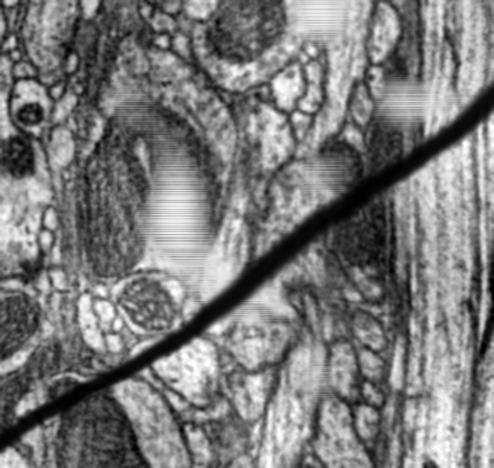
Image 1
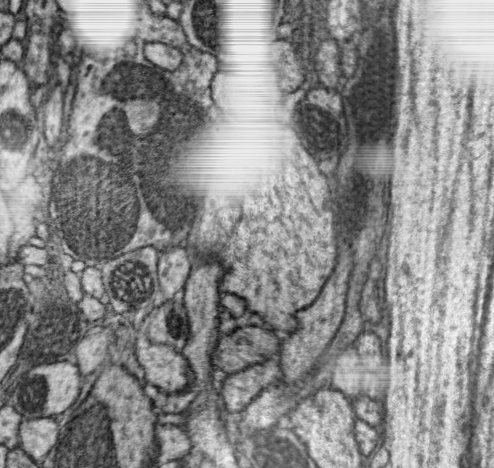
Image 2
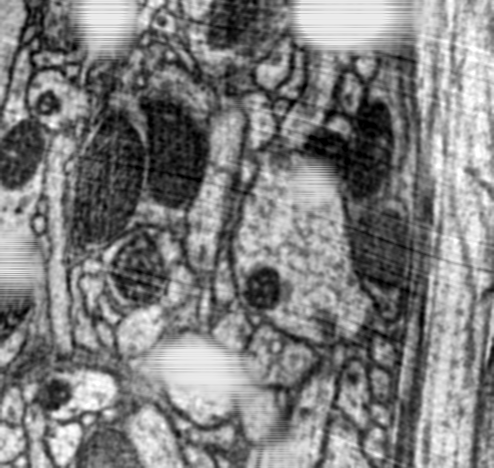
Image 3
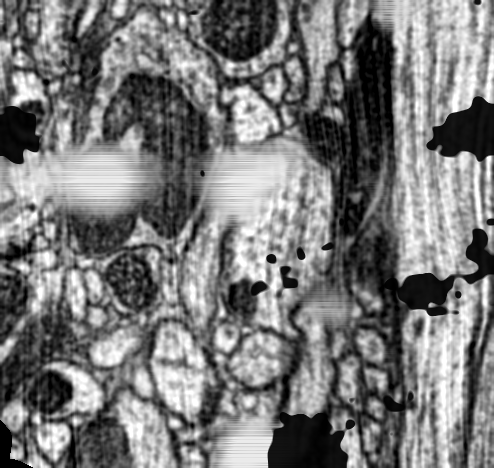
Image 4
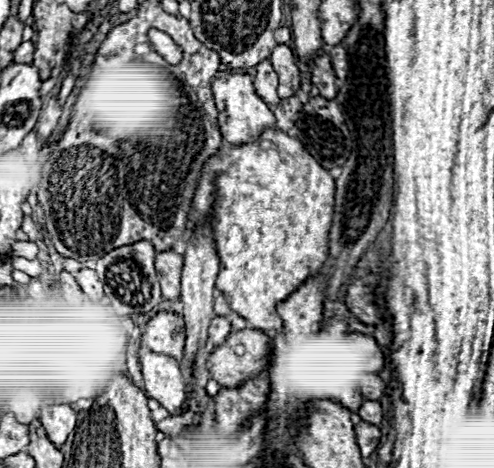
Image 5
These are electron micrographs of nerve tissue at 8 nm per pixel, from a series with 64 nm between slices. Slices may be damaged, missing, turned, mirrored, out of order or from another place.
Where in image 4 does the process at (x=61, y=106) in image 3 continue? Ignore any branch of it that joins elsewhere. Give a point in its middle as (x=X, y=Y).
(x=29, y=105)

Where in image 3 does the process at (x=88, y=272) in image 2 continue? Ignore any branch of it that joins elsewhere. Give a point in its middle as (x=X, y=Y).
(x=92, y=287)

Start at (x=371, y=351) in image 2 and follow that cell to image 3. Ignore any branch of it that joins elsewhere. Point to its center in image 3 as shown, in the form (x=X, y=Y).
(x=381, y=352)

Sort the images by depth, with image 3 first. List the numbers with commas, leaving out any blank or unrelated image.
3, 1, 4, 5, 2

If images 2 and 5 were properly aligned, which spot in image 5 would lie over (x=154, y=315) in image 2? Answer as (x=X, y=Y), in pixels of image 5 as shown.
(x=155, y=318)

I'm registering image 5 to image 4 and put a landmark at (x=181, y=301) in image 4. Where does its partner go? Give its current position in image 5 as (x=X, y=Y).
(x=181, y=299)

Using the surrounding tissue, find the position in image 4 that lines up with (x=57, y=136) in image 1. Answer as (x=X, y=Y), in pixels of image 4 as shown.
(x=59, y=137)

